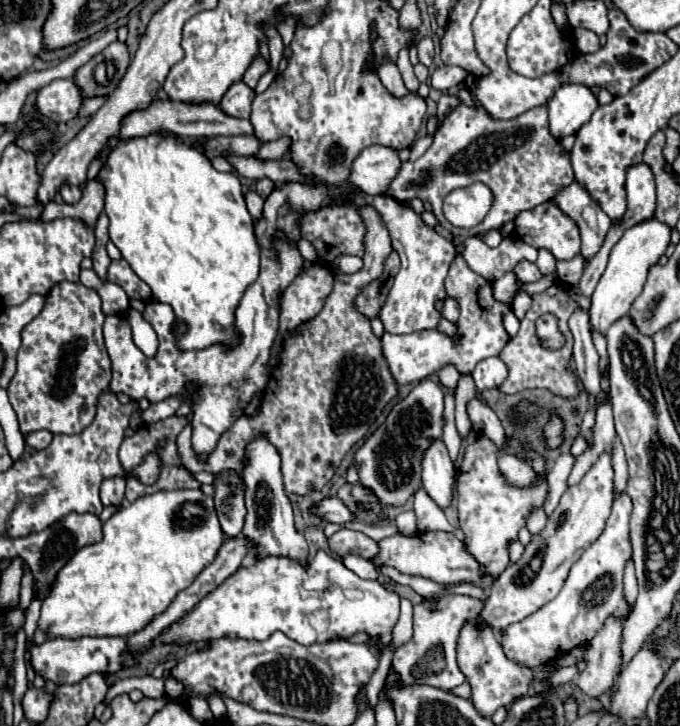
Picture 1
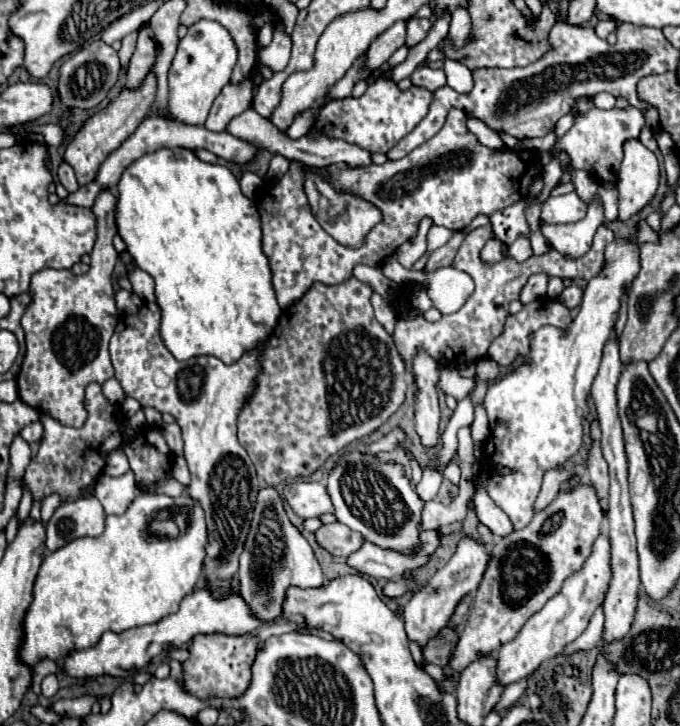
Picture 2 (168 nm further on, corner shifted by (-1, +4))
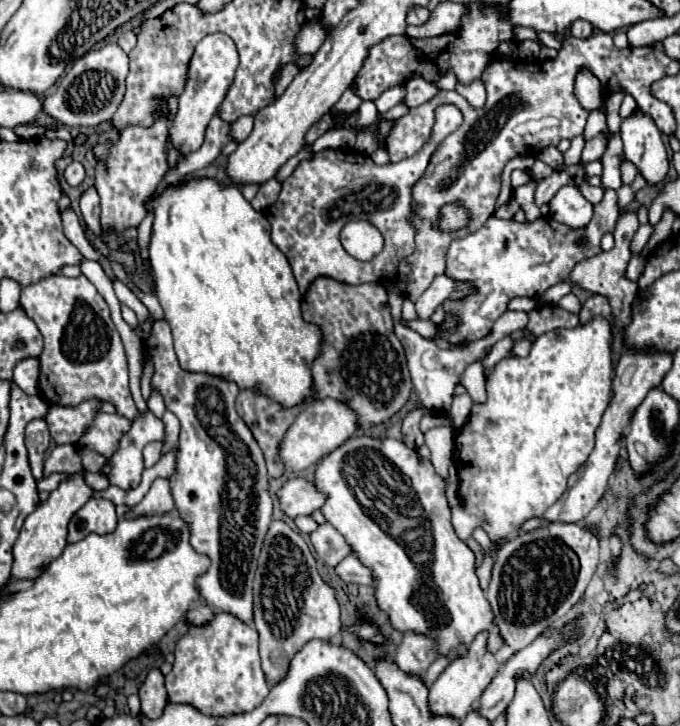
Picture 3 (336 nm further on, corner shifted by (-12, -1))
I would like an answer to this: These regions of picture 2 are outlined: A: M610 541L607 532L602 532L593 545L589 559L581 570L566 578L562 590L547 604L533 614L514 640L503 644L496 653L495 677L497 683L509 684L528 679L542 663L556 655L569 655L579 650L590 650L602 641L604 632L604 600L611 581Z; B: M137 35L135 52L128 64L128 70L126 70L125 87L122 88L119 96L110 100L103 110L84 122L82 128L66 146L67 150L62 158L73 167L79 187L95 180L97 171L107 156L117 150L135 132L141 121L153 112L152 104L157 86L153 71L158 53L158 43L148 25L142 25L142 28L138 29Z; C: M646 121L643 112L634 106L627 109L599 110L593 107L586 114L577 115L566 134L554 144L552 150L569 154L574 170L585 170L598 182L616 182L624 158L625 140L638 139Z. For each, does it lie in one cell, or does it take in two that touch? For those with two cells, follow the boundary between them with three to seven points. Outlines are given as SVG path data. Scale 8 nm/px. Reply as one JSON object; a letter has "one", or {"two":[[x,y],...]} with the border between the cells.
{"A":{"two":[[601,605],[592,613],[586,627],[562,650],[562,653]]},"B":{"two":[[152,72],[144,78],[138,88],[124,88]]},"C":"one"}

